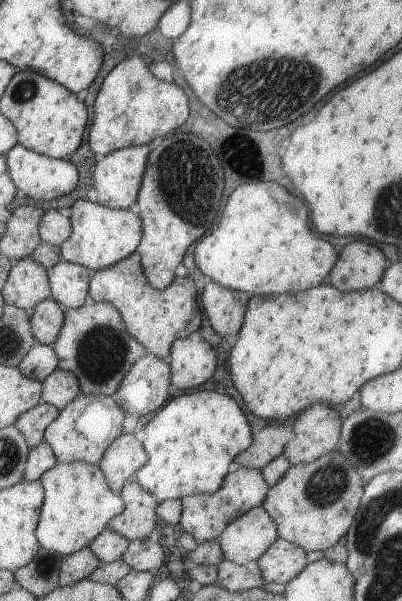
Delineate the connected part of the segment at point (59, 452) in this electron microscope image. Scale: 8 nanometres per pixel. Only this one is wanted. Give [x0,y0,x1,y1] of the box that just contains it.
[43,393,125,464]

